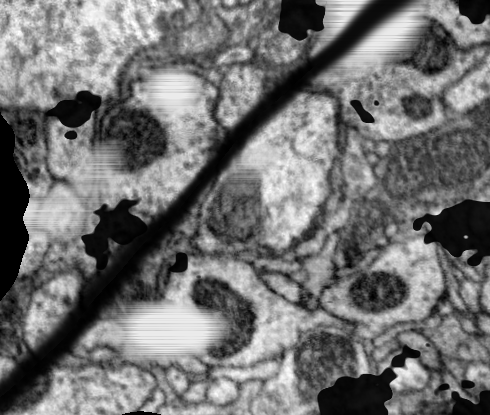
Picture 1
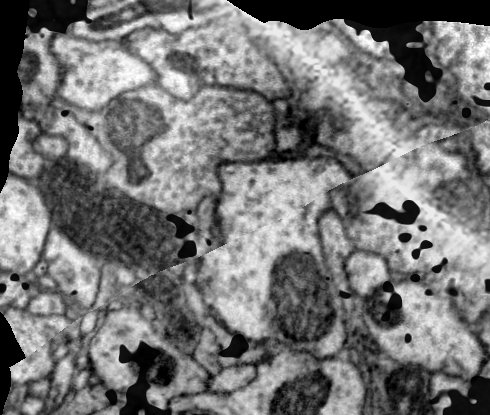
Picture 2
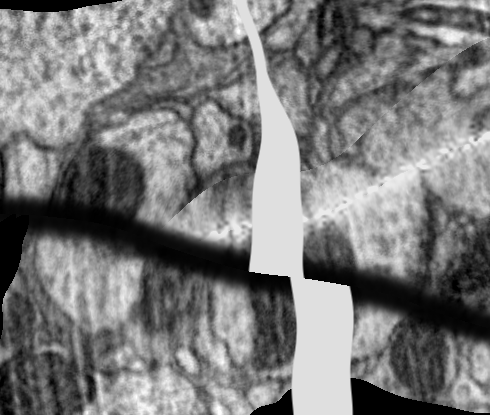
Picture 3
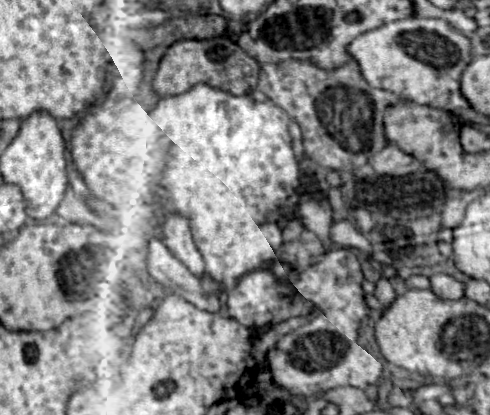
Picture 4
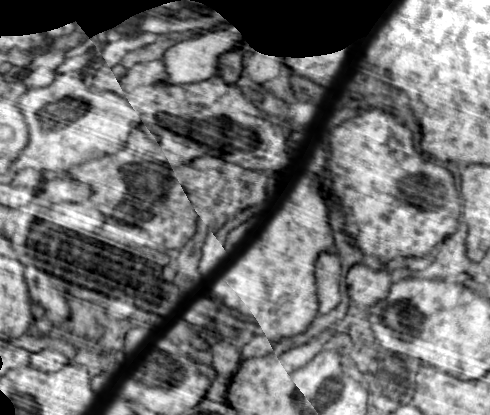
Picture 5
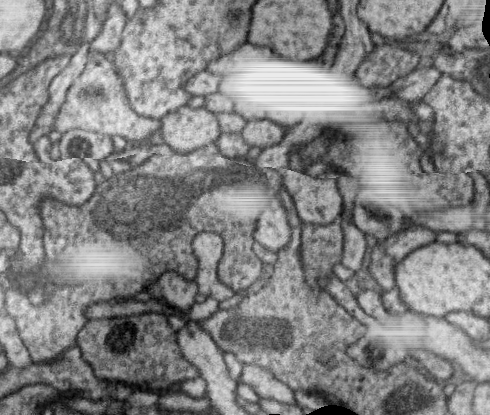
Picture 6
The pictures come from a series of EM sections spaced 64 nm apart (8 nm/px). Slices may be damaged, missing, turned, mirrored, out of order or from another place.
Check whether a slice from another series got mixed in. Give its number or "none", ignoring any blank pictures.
6

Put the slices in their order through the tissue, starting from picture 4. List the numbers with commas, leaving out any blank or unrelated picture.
4, 5, 1, 2, 3

